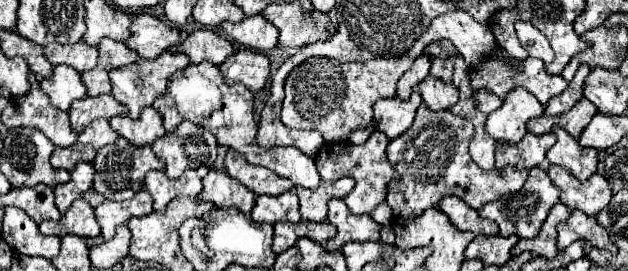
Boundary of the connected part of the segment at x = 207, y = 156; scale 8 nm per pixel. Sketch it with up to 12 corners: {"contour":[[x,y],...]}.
{"contour":[[189,120],[151,148],[177,178],[209,168],[217,158],[213,134]]}

